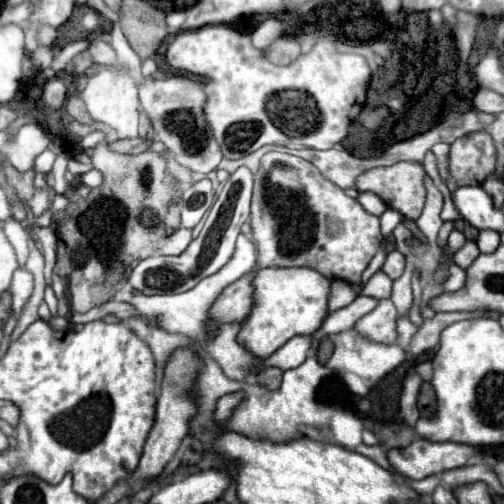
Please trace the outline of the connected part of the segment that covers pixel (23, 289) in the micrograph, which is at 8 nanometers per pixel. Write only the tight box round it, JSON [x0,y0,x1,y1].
[10,267,34,315]

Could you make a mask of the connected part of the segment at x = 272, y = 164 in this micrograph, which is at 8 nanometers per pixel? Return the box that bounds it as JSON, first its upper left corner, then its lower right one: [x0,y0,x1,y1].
[250,151,382,285]

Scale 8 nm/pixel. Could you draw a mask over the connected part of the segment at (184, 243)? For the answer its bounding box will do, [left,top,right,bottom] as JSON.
[158,227,192,255]

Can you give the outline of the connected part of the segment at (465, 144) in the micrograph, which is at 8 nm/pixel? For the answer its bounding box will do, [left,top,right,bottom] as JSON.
[448,131,496,193]

